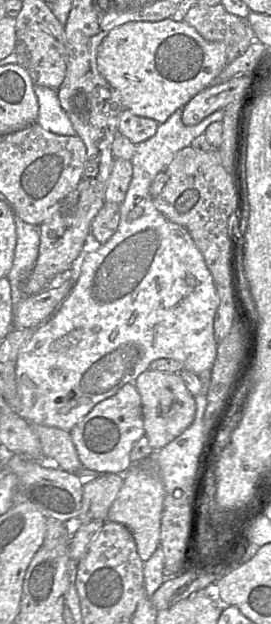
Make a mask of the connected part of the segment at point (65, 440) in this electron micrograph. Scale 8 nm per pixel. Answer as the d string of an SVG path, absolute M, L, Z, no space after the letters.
M31 424L31 427L39 438L44 458L50 464L69 473L83 470L70 432L37 424Z

